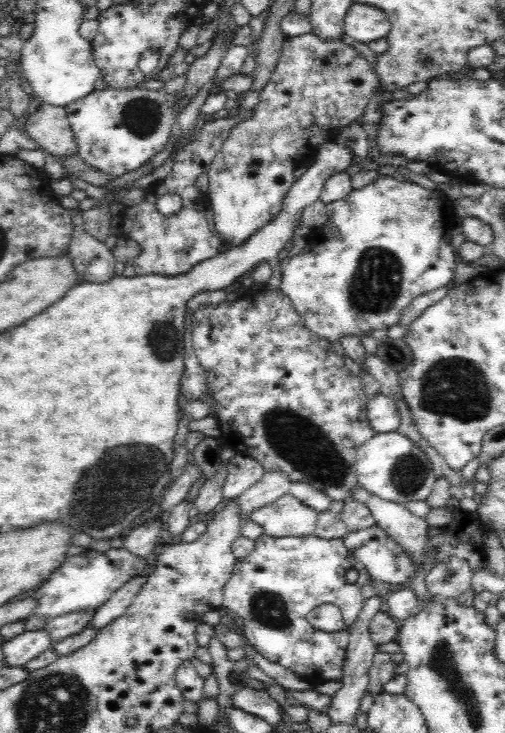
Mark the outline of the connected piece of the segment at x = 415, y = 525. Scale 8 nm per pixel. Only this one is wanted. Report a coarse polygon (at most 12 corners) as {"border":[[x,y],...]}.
{"border":[[354,484],[348,501],[370,511],[374,523],[424,560],[429,527],[404,504]]}

